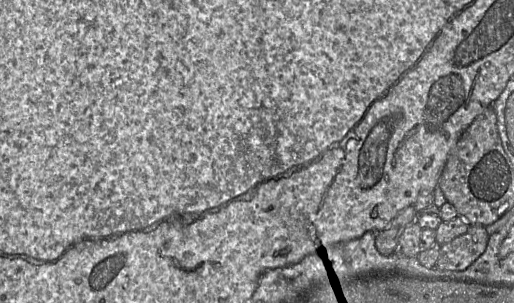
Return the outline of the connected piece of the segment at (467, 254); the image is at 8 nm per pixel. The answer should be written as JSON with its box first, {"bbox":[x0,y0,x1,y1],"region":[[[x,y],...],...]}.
{"bbox":[436,225,488,271],"region":[[[470,225],[464,234],[440,246],[436,268],[450,271],[468,268],[484,251],[488,236],[484,226]]]}

